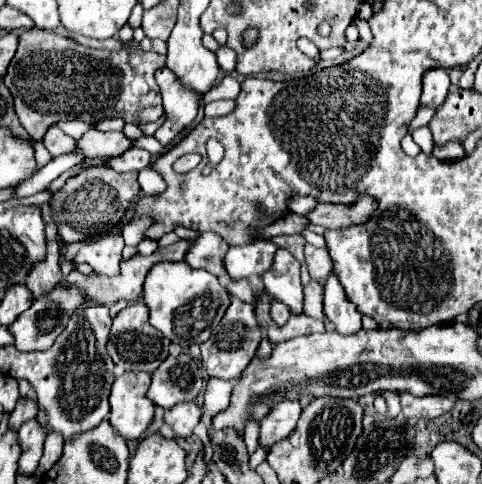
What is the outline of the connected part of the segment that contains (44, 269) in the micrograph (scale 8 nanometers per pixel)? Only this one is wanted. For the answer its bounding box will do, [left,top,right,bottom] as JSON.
[26,203,64,297]

